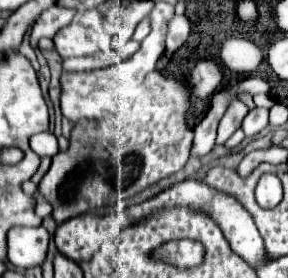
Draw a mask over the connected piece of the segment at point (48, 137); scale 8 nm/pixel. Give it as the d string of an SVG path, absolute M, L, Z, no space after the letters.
M39 132L35 136L31 136L31 142L29 142L31 150L37 154L37 156L53 156L59 148L57 148L57 138L55 134L51 132Z

